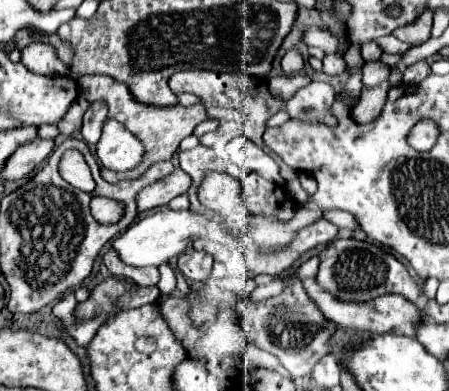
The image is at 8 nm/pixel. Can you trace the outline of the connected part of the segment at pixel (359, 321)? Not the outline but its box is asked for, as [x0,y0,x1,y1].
[304,278,422,338]

